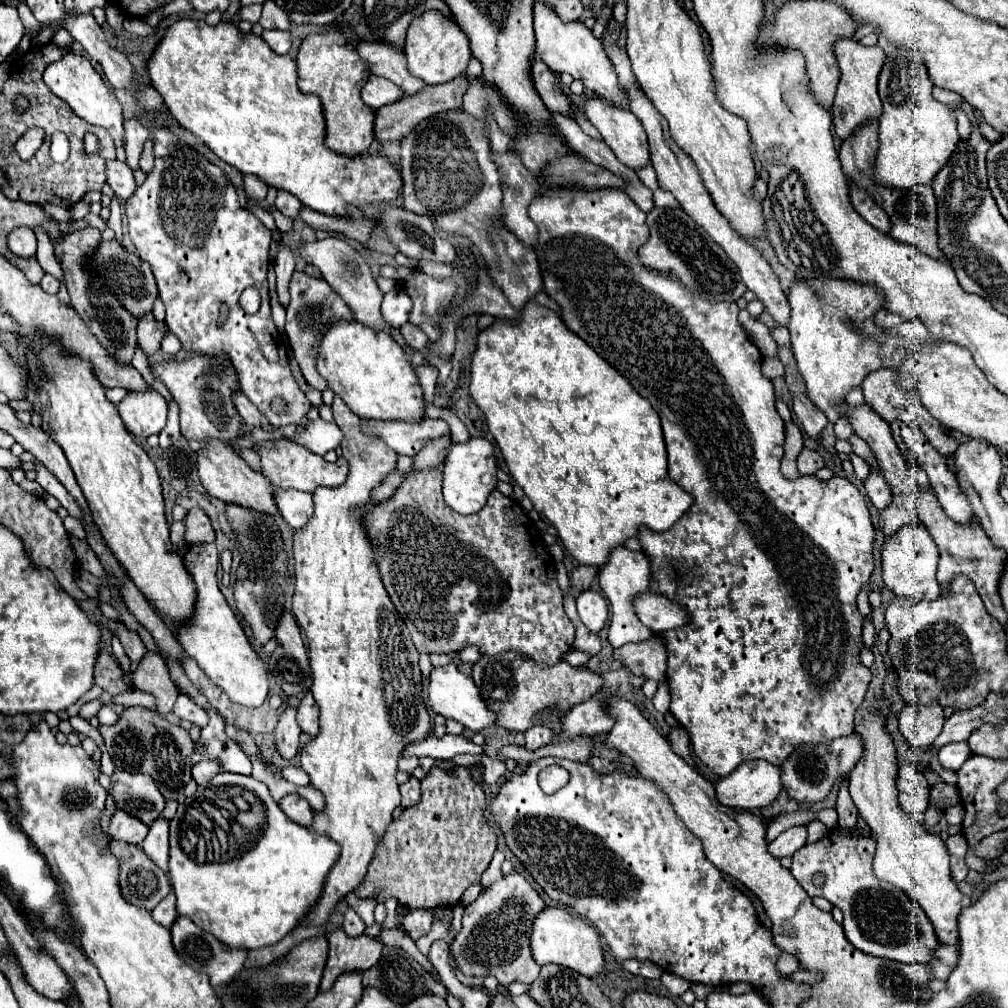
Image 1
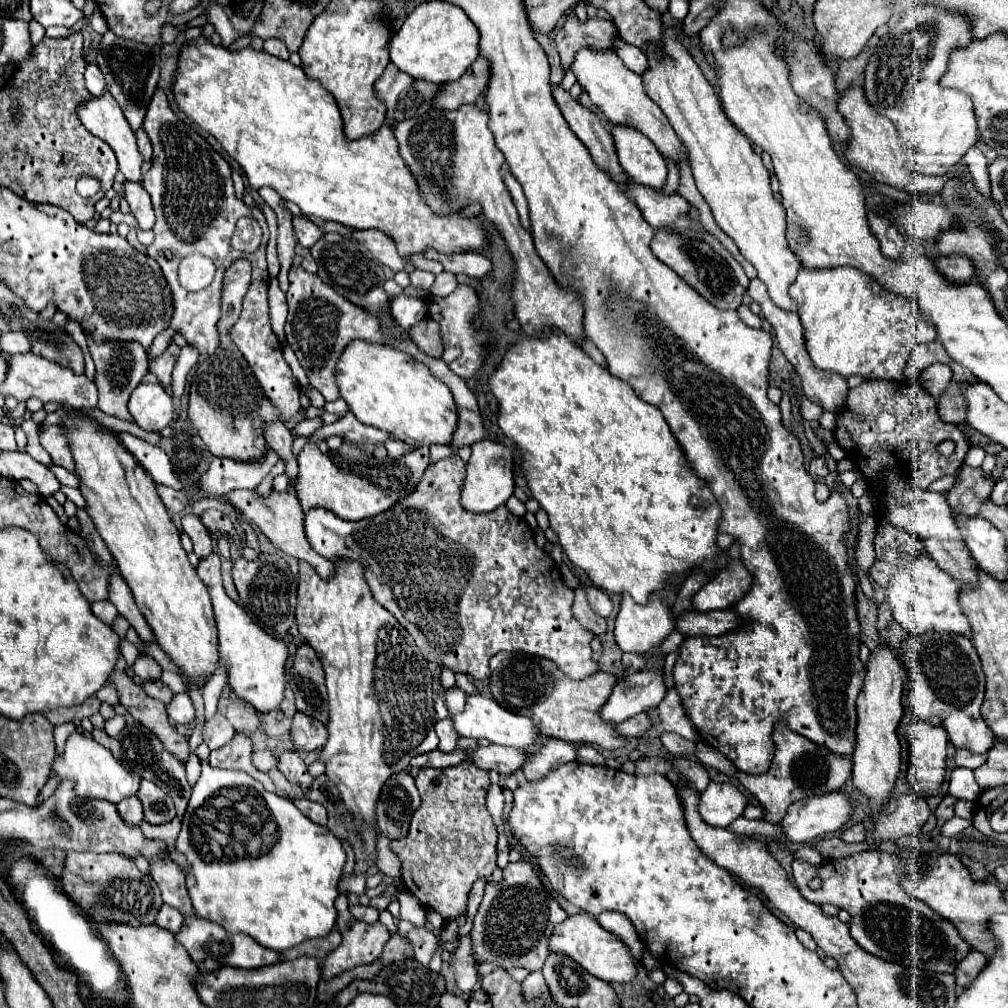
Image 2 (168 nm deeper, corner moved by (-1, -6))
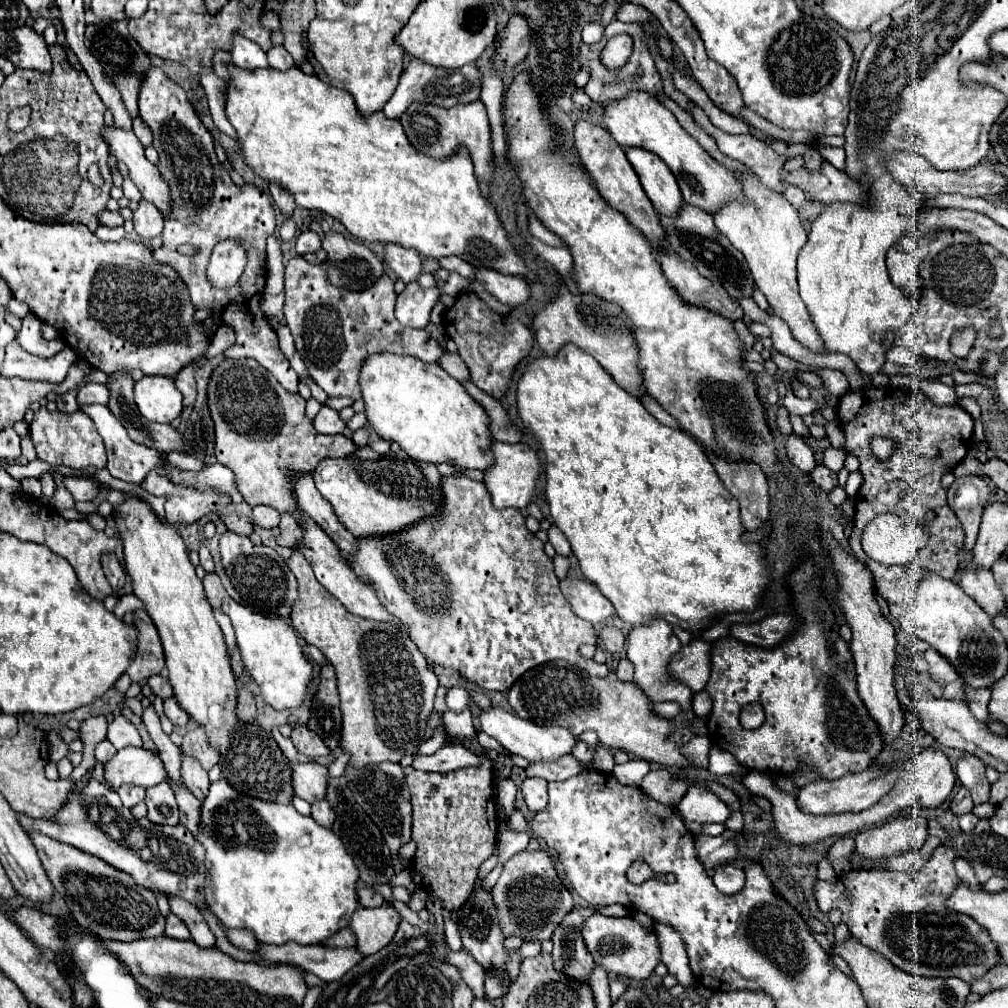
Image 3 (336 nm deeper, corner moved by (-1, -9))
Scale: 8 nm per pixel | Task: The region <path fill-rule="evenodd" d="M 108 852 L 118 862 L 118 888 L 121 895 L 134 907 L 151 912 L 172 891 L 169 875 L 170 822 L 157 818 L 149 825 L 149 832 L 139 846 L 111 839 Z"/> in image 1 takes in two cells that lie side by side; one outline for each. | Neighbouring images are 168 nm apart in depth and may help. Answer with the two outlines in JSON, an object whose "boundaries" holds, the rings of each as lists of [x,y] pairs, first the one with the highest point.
{"boundaries":[[[[157,818],[149,825],[149,832],[143,843],[140,844],[145,855],[169,875],[170,858],[170,822],[164,818]]],[[[111,839],[108,845],[108,852],[115,856],[118,862],[118,888],[128,904],[133,904],[134,907],[151,912],[172,891],[168,874],[162,872],[161,868],[157,867],[157,864],[153,863],[145,855],[141,845],[136,846]]]]}

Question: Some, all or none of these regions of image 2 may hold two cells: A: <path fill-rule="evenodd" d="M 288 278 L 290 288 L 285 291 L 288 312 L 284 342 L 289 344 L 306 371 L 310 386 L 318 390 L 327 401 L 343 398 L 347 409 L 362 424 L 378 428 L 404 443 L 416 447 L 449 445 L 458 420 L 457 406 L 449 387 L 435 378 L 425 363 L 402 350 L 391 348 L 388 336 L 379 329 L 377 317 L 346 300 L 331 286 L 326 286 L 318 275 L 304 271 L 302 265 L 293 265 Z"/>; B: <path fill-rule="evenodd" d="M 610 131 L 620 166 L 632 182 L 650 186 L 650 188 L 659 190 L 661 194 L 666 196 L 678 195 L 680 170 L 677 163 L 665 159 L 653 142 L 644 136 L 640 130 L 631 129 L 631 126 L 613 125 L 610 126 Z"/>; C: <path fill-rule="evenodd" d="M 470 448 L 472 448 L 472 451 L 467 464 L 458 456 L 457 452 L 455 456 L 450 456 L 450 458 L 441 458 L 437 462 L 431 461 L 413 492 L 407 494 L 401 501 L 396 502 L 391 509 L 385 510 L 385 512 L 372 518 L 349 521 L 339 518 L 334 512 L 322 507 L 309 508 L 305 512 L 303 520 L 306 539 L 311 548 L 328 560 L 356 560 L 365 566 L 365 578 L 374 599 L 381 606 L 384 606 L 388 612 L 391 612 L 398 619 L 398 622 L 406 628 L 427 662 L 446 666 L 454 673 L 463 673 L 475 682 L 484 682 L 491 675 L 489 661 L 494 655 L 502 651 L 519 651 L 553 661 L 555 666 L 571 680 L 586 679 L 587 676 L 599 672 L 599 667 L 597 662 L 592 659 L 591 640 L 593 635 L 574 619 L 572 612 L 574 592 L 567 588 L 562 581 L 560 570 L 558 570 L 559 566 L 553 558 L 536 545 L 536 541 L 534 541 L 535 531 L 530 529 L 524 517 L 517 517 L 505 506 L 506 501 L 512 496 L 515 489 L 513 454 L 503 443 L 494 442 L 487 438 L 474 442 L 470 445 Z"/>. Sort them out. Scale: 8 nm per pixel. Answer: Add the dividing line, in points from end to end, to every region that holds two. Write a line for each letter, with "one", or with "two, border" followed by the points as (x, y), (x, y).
A: two, border (387, 344), (354, 338), (343, 348), (334, 366), (333, 376), (339, 397)
B: two, border (666, 159), (666, 179), (661, 190)
C: two, border (466, 464), (464, 477), (457, 489), (460, 506), (467, 511), (479, 513), (504, 505)

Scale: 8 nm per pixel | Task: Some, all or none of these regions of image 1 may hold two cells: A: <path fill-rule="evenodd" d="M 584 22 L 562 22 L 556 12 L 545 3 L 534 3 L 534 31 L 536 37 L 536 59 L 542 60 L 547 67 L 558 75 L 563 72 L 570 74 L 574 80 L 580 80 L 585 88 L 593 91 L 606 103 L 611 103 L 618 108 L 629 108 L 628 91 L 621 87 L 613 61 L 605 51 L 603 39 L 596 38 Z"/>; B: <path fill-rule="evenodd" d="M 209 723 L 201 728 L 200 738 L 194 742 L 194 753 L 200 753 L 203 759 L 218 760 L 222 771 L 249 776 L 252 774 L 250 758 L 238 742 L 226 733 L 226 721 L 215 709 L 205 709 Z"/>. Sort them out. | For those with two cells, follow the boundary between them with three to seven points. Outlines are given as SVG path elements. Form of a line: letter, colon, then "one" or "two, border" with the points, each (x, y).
A: one
B: one

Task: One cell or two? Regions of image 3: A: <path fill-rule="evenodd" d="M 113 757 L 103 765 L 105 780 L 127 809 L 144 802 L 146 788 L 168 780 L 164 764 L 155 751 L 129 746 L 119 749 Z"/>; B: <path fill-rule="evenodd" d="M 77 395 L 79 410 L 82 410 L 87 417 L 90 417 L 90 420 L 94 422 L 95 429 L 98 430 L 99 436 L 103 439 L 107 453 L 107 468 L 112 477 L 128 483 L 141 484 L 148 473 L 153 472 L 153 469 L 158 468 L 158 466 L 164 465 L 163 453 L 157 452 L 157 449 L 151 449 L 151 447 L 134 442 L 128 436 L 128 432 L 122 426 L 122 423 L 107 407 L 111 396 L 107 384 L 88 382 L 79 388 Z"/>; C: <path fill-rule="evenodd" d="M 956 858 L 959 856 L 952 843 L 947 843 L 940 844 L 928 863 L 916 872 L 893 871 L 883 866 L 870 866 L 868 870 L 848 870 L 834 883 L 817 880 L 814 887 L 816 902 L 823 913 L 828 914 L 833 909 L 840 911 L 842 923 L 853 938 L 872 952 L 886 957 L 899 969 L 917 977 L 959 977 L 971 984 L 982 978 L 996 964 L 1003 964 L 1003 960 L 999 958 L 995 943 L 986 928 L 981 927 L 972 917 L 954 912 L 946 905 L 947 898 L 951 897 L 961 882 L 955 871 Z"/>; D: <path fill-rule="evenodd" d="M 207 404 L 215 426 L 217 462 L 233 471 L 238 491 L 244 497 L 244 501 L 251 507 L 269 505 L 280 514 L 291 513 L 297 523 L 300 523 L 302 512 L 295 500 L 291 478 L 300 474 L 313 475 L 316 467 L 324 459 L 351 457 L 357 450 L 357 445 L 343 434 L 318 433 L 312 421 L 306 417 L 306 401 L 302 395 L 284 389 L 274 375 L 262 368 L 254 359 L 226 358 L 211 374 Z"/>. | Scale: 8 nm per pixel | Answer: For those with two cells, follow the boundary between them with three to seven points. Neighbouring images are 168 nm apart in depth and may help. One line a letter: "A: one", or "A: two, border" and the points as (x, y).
A: two, border (145, 788), (136, 784), (123, 783), (117, 790)
B: two, border (106, 405), (88, 403), (79, 406)
C: one
D: one

